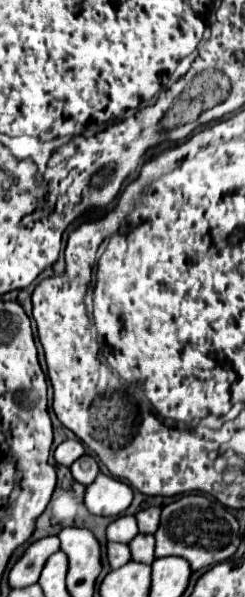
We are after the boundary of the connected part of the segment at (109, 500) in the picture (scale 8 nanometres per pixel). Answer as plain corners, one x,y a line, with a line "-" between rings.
100,473
92,485
86,485
84,505
92,515
120,515
132,503
132,489
110,477

